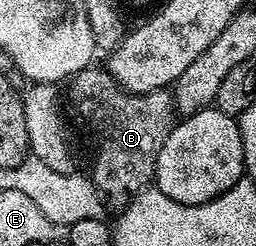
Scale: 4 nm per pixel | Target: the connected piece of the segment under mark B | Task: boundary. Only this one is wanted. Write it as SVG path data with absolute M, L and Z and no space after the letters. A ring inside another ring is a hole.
M86 68L73 75L68 83L69 98L97 137L97 155L91 169L93 185L106 199L125 204L154 181L157 152L175 125L175 99L168 89L130 94L112 78L108 69L93 69Z

